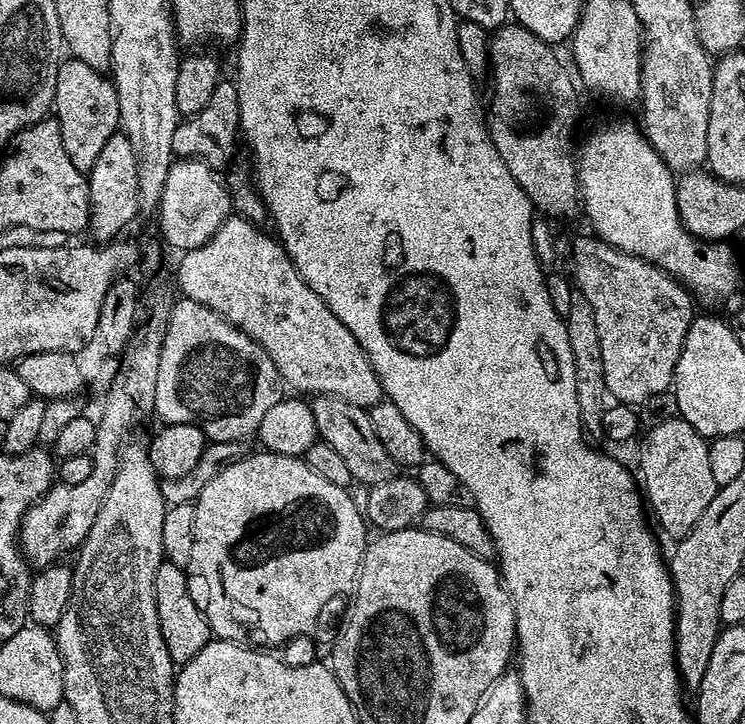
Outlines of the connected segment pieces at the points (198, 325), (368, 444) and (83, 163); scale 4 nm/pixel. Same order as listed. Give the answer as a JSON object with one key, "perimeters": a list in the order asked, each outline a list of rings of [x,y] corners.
{"perimeters":[[[[187,298],[177,299],[172,305],[172,313],[168,319],[166,326],[166,338],[162,342],[162,358],[158,362],[158,386],[154,390],[154,402],[152,408],[161,416],[164,424],[193,424],[204,431],[205,437],[209,441],[221,444],[222,442],[230,442],[238,440],[247,441],[247,436],[257,431],[262,422],[262,417],[266,415],[266,410],[270,410],[270,406],[274,406],[282,398],[282,381],[278,370],[274,366],[274,362],[270,358],[270,354],[266,354],[266,350],[262,350],[262,346],[258,346],[258,342],[254,342],[242,330],[238,330],[230,322],[226,322],[226,318],[222,318],[214,310],[210,310],[206,306],[202,306],[198,302]]],[[[313,395],[310,403],[314,414],[314,426],[319,439],[331,446],[350,470],[353,481],[358,485],[371,486],[378,482],[386,482],[398,475],[398,466],[390,454],[386,454],[386,446],[378,434],[374,434],[374,422],[370,422],[367,408],[359,408],[337,396]]],[[[65,59],[56,79],[54,119],[60,127],[62,146],[66,146],[70,162],[74,162],[80,172],[87,174],[98,159],[102,146],[106,146],[106,142],[119,129],[120,111],[116,87],[105,73],[86,66],[86,62]]]]}

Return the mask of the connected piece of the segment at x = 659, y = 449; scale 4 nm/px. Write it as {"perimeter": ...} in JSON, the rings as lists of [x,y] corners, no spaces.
{"perimeter":[[[679,418],[667,420],[643,433],[640,444],[640,472],[642,492],[651,515],[660,523],[659,531],[680,541],[694,530],[694,522],[702,518],[706,506],[710,506],[718,485],[710,471],[708,440]]]}

